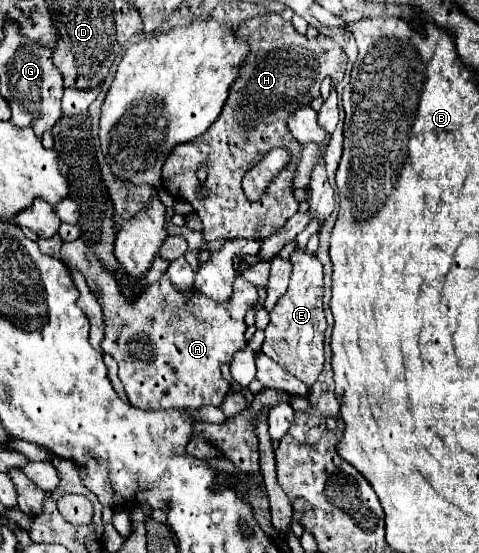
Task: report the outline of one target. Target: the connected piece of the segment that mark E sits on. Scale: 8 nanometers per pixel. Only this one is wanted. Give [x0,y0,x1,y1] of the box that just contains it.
[262,251,326,385]

